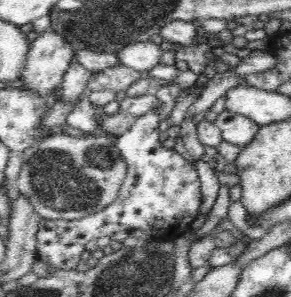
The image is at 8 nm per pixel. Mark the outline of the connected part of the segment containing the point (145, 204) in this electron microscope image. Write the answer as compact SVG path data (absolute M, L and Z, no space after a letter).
M151 110L137 118L125 134L115 137L115 147L127 163L127 178L115 202L79 220L47 220L40 217L36 247L42 261L61 270L73 270L81 258L87 256L87 242L101 236L111 237L115 232L143 230L152 234L155 240L173 241L191 230L191 224L201 208L200 178L195 164L188 162L179 154L179 150L163 146L163 142L159 141L160 129L164 127L159 122L161 114Z

